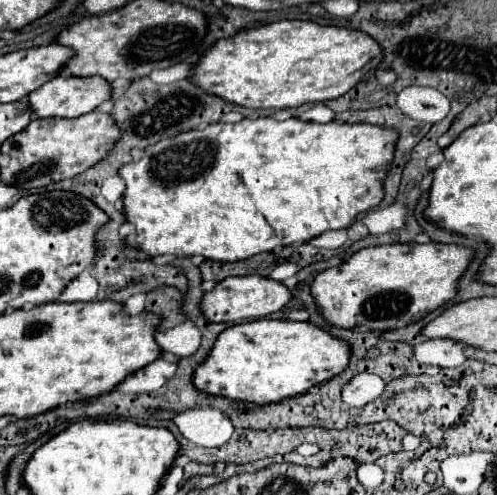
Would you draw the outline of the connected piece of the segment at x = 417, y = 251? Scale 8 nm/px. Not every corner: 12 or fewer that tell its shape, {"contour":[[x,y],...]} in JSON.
{"contour":[[392,243],[316,275],[336,327],[398,329],[458,295],[474,251]]}

